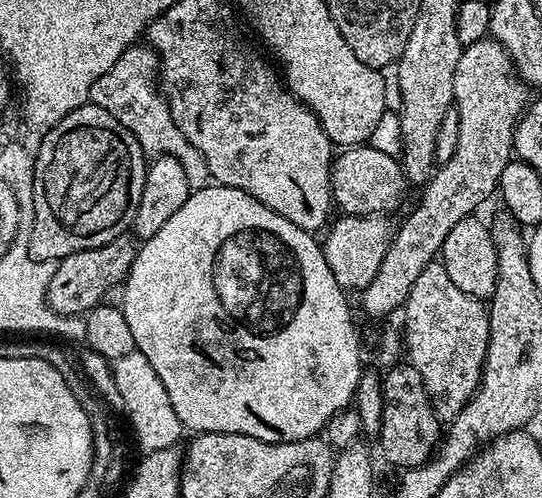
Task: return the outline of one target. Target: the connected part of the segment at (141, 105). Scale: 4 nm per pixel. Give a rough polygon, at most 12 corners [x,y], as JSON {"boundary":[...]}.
{"boundary":[[130,46],[89,91],[139,142],[170,156],[190,189],[210,179],[205,155],[175,126],[149,81],[148,47]]}

